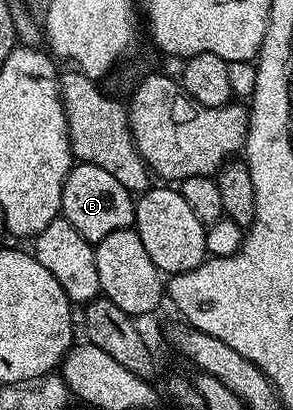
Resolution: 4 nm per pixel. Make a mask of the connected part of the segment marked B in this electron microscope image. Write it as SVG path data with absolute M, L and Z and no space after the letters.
M78 162L71 167L64 182L61 215L72 222L76 230L80 230L82 237L97 242L108 238L108 234L116 230L124 230L133 225L135 203L135 197L124 186L120 186L120 182L116 182L116 178L108 174L108 170Z

